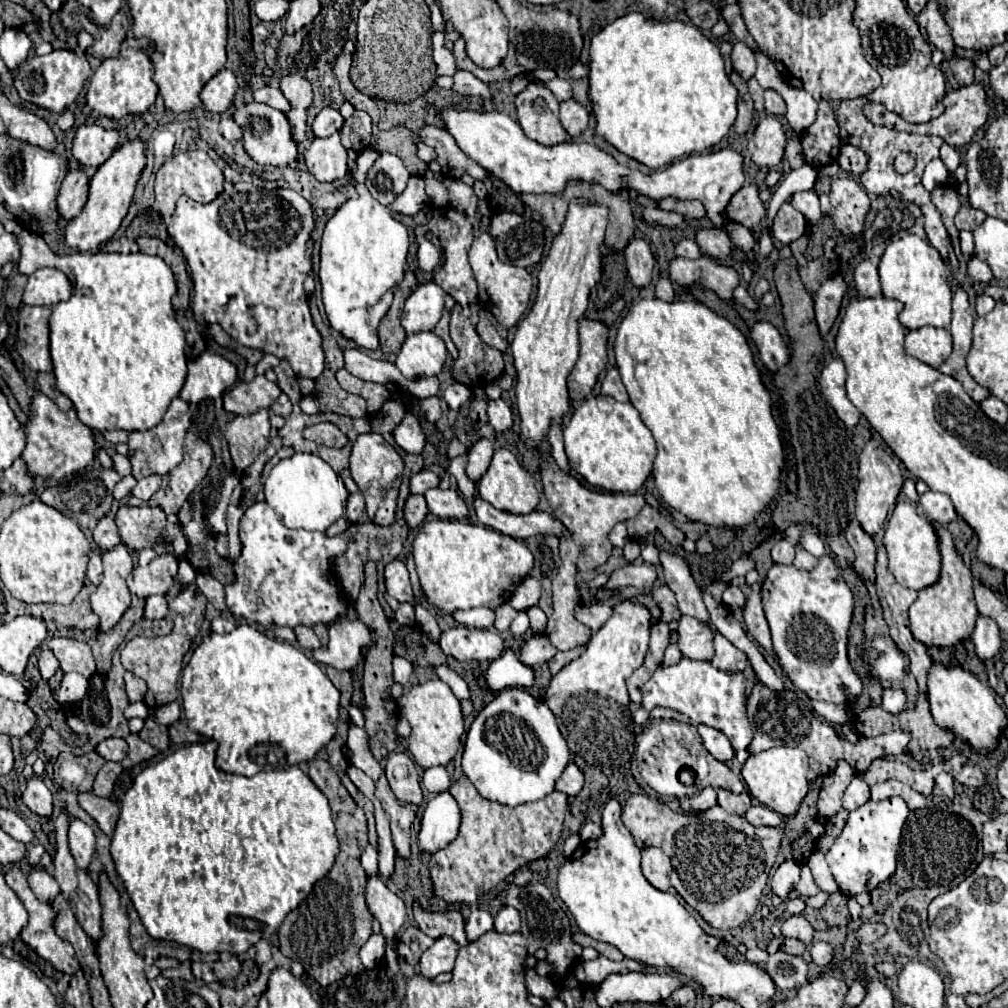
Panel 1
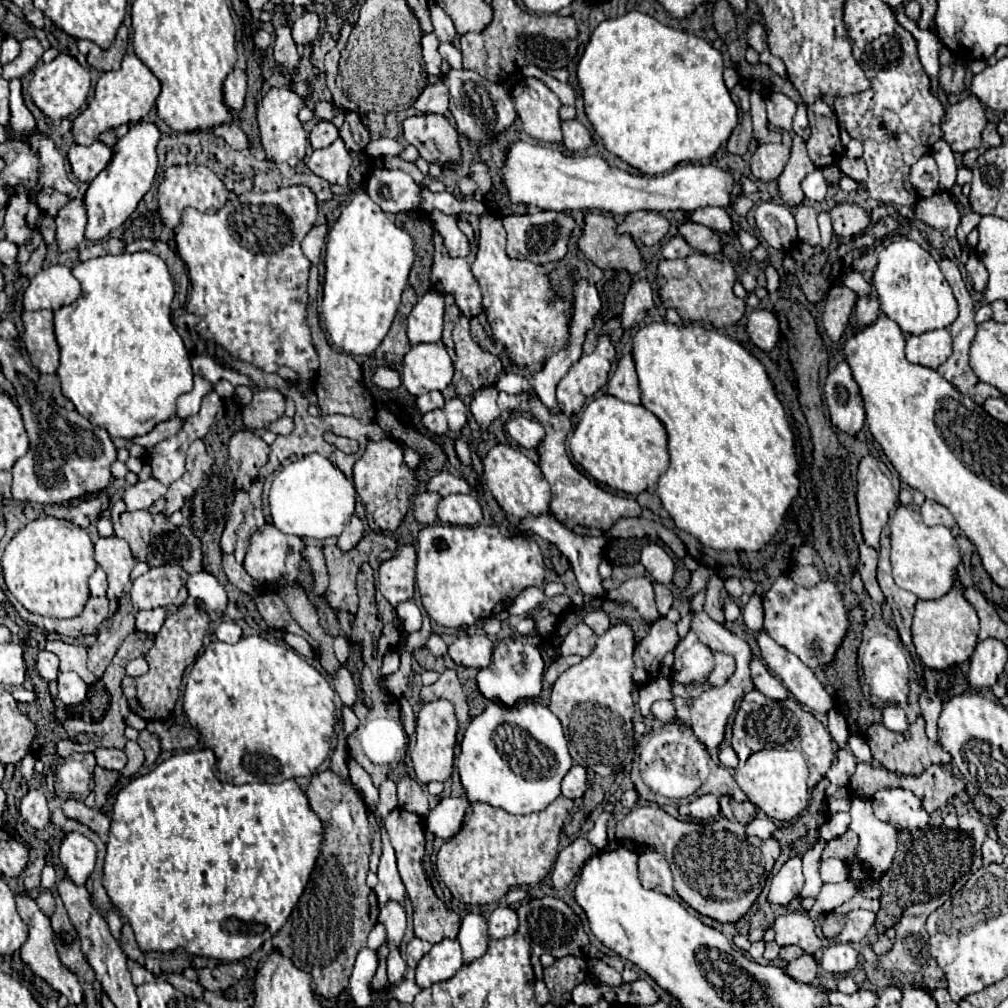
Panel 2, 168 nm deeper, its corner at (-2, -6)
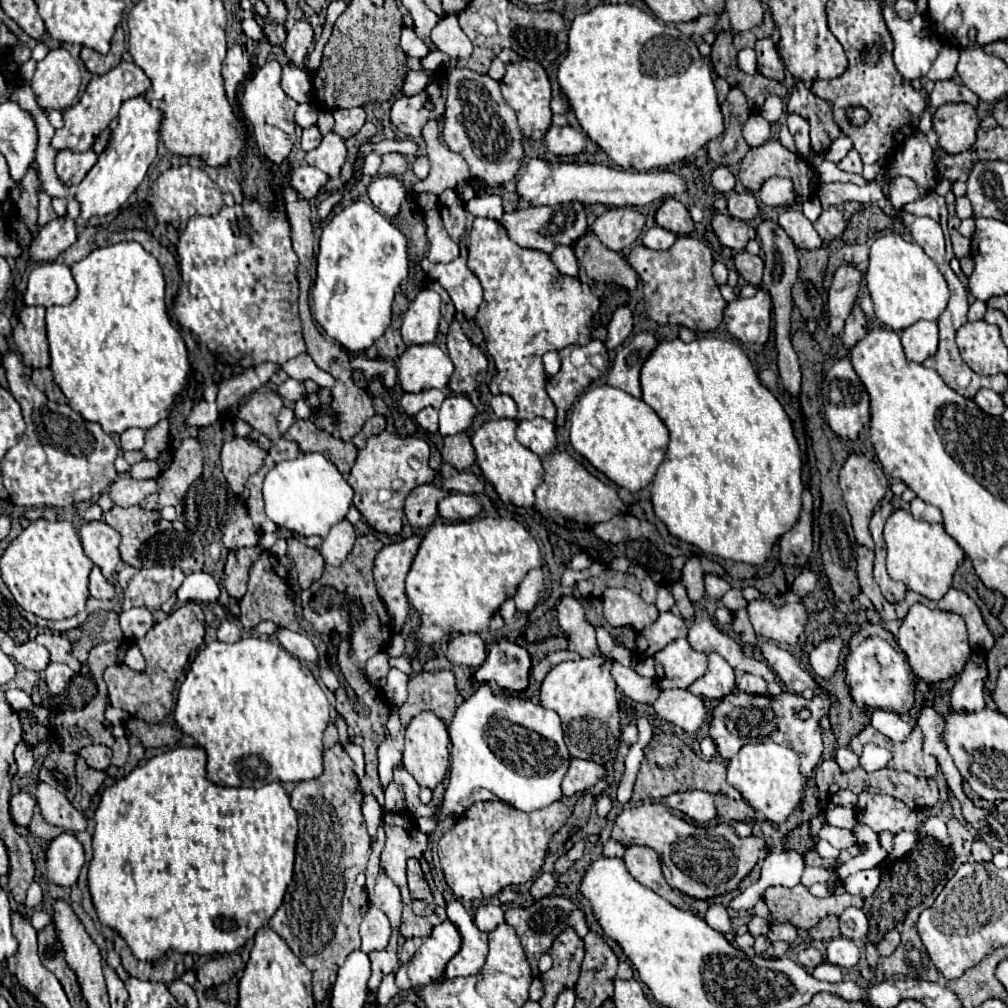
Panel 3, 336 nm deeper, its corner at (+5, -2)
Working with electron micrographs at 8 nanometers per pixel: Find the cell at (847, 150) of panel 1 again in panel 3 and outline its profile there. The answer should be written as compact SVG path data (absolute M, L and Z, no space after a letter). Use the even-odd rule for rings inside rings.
M850 150L850 152L838 162L838 168L844 170L844 172L862 174L862 160L860 160L860 154L858 154L856 150Z

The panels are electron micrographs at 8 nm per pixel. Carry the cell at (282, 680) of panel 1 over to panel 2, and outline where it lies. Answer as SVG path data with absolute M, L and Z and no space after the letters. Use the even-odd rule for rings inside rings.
M257 634L251 636L243 636L237 644L225 644L219 640L213 640L205 652L197 658L197 662L193 664L189 676L187 676L185 691L183 694L183 710L191 722L191 726L195 730L199 730L199 734L203 736L205 744L215 752L217 756L217 766L215 766L215 776L221 782L227 784L247 784L247 782L283 782L289 778L297 778L297 776L311 776L329 756L331 750L331 738L335 732L335 690L331 688L331 684L311 666L307 664L299 654L295 654L293 650L289 650L285 644L279 642L269 642Z

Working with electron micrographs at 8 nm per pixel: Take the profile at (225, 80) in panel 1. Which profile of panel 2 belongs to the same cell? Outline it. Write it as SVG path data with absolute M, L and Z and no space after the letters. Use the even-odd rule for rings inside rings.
M233 70L225 78L225 82L223 82L223 96L225 96L225 104L229 106L229 110L239 112L243 108L245 88L247 88L247 76L245 76L243 70Z

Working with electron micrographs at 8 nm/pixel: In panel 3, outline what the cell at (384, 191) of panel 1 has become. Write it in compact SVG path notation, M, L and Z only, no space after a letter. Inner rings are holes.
M384 176L384 178L376 178L372 180L372 184L368 186L368 196L372 200L372 204L386 216L386 218L394 218L400 212L400 204L404 202L408 190L400 184L400 180L396 180L394 176Z

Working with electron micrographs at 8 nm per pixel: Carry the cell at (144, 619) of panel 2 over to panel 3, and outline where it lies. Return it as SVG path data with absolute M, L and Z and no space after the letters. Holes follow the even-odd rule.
M130 608L120 614L120 628L128 640L140 640L152 628L152 614L146 608Z

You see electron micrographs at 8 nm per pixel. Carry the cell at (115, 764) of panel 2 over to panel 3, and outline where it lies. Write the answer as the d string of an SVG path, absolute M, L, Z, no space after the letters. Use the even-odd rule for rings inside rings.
M84 746L80 750L80 756L86 760L86 764L90 768L96 768L96 770L106 770L110 766L110 758L112 758L112 750L108 746Z

